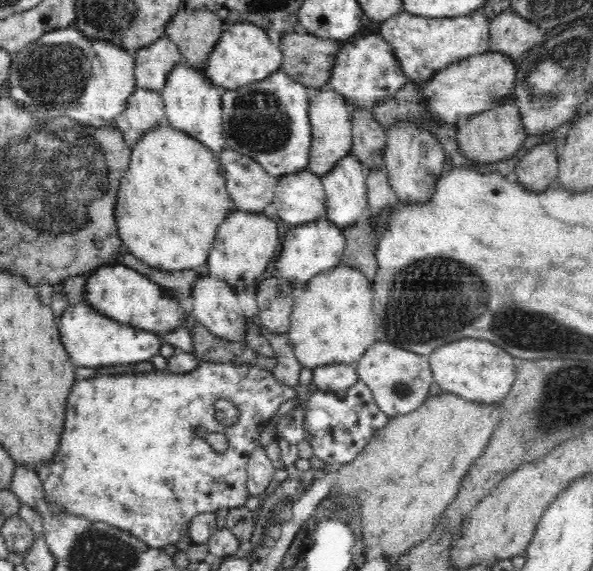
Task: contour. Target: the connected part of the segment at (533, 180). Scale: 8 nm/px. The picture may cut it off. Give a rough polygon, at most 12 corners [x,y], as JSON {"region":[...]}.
{"region":[[541,142],[515,166],[516,180],[543,192],[558,178],[557,142]]}

